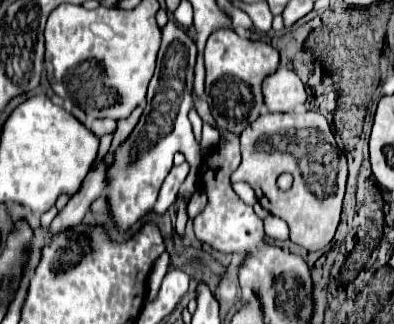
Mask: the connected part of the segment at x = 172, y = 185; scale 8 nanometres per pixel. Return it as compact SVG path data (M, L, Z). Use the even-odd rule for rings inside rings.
M183 162L181 166L175 166L175 168L169 172L169 176L165 178L165 182L163 182L163 186L161 186L159 198L157 198L155 206L153 206L155 212L165 212L165 210L175 202L177 192L179 192L179 186L183 184L187 172L189 172L189 164L187 164L187 162Z

